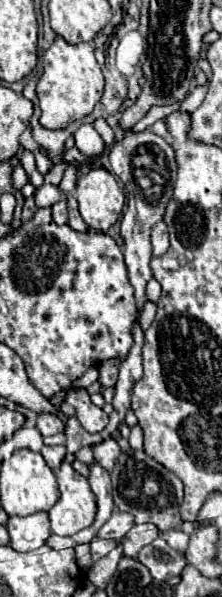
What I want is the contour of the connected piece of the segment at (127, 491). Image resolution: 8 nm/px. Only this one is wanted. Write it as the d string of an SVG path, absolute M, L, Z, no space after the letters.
M126 451L120 455L116 467L112 469L114 485L114 505L124 513L132 513L134 523L154 523L160 533L170 529L182 529L182 519L178 507L182 503L182 481L164 469L158 461L148 457L144 451Z

